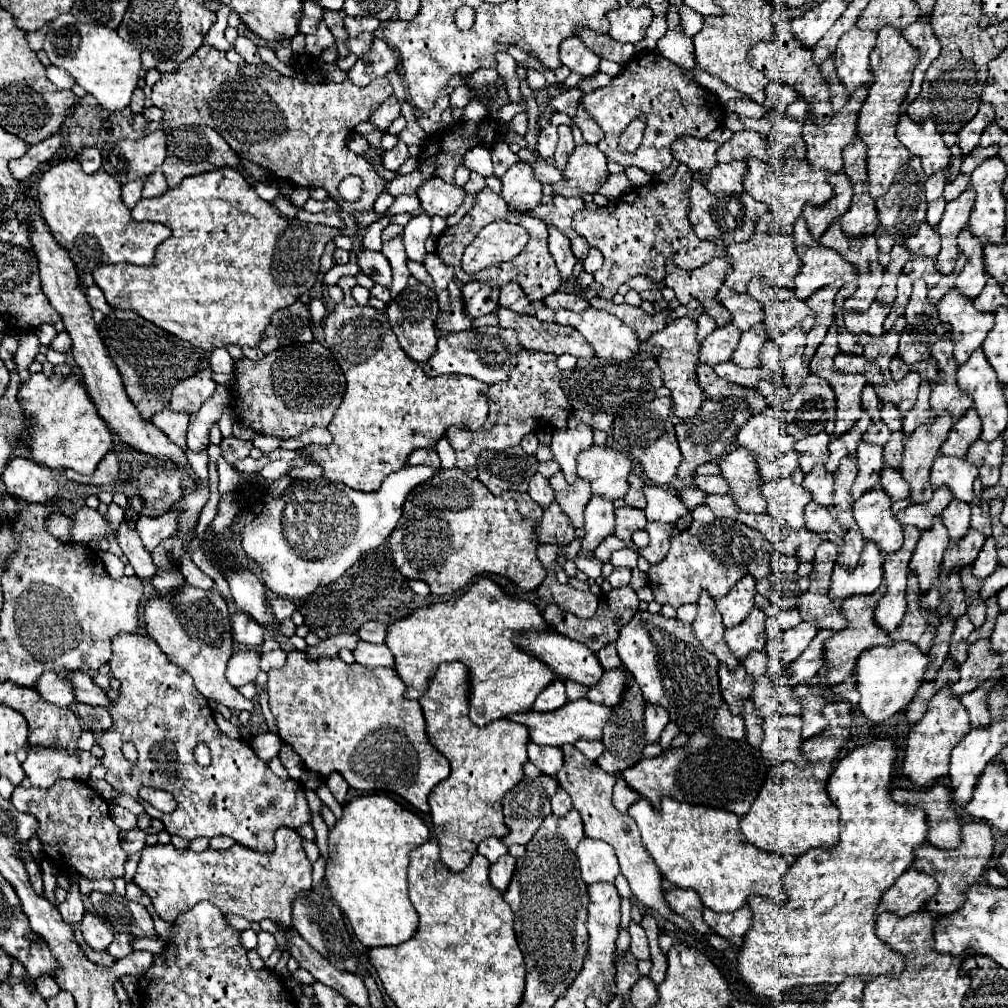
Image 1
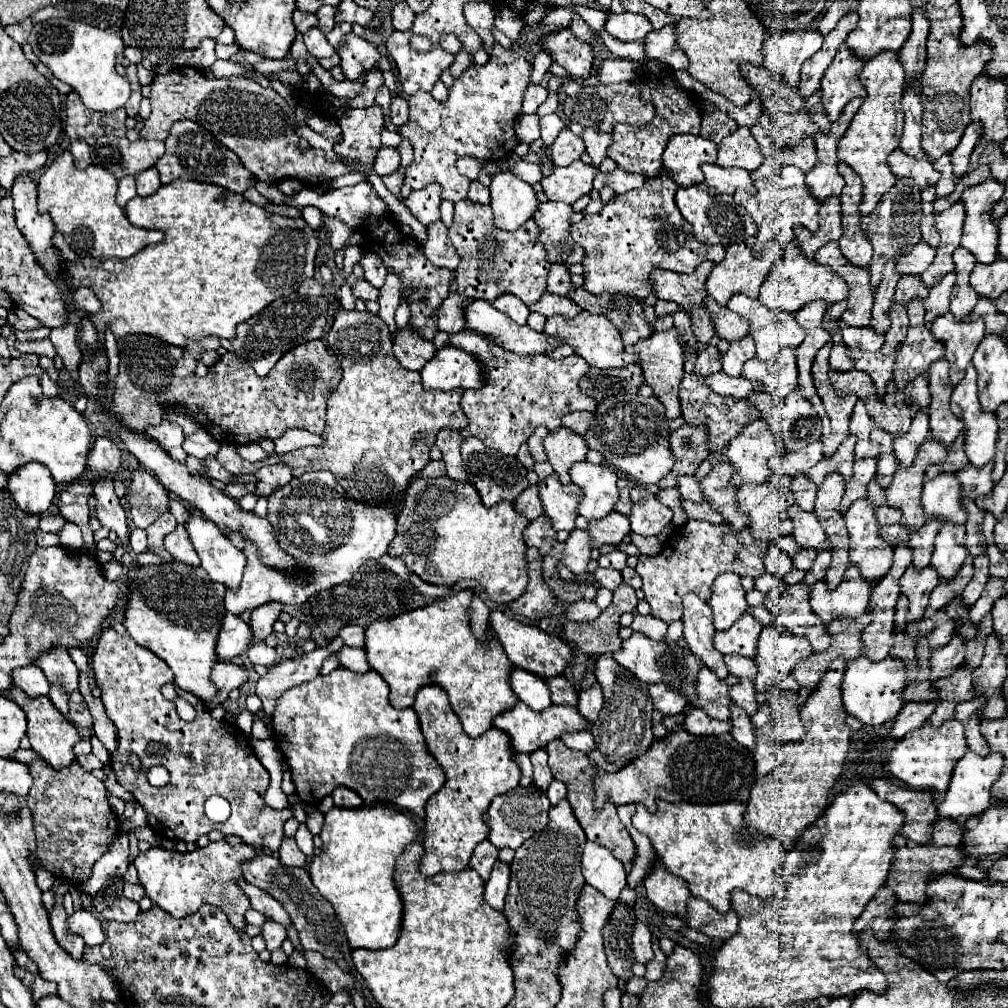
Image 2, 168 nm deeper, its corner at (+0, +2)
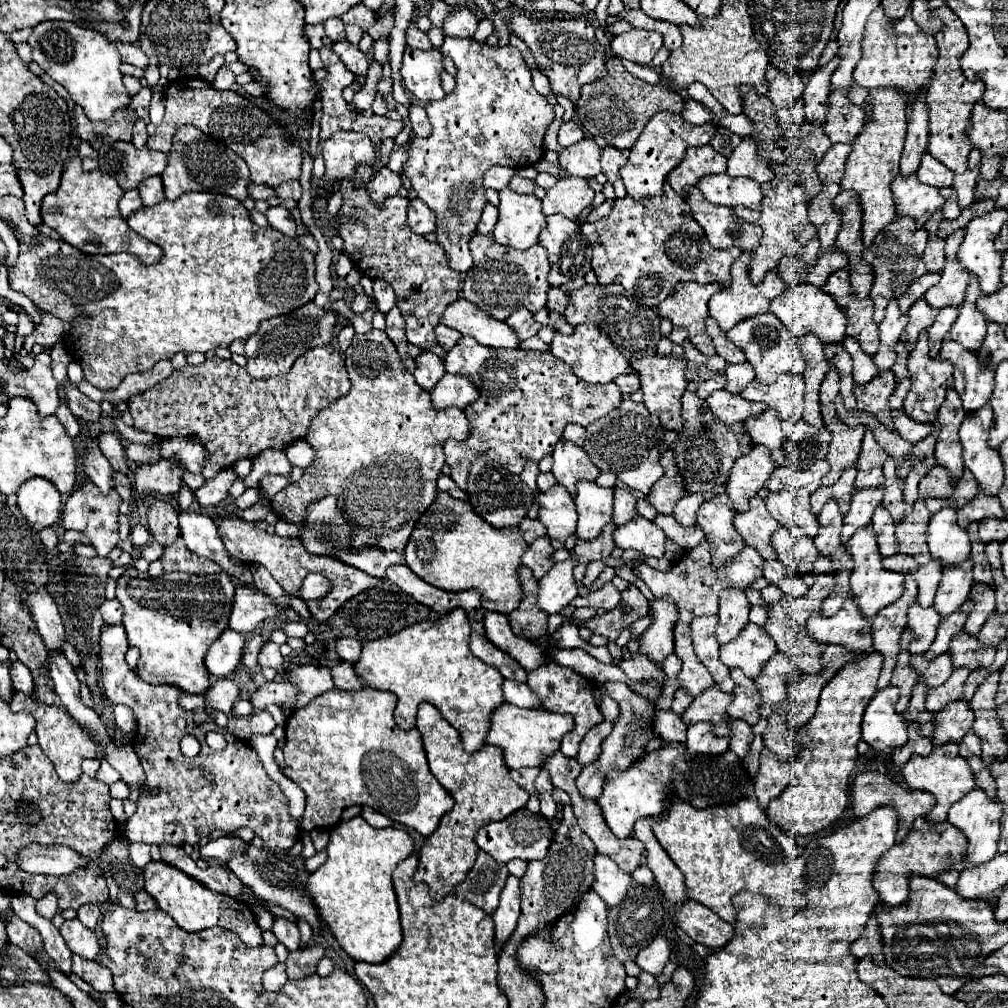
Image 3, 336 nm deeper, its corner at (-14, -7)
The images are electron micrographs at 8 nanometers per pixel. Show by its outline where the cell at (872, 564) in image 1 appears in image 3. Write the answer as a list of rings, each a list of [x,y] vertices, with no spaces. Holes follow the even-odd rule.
[[[847,598],[843,608],[831,618],[811,614],[807,620],[807,636],[819,644],[839,644],[853,654],[873,650],[871,624],[853,598]]]

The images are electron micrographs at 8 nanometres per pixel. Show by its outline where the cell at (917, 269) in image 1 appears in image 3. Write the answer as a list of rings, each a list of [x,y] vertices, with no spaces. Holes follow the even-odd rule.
[[[923,298],[917,300],[911,306],[911,310],[909,310],[909,324],[907,324],[907,328],[905,328],[903,336],[901,336],[901,340],[907,344],[907,352],[913,350],[915,342],[919,340],[919,334],[925,332],[933,324],[935,314],[937,314],[937,310],[931,308],[927,302],[923,302]]]

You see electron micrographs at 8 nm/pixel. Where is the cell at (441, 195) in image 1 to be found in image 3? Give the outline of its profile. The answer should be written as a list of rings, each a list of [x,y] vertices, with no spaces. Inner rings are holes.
[[[419,198],[411,200],[409,204],[409,226],[415,234],[429,234],[435,232],[435,212]]]

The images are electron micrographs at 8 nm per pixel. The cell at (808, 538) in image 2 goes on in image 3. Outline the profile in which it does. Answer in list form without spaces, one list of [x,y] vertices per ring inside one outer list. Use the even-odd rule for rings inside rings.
[[[777,528],[771,536],[771,546],[775,546],[777,558],[783,562],[789,576],[809,574],[819,552],[811,538],[801,536],[799,528]]]

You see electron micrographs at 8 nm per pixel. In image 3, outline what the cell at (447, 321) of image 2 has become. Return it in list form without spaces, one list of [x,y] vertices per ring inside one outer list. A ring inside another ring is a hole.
[[[439,324],[435,328],[435,334],[437,334],[437,342],[445,348],[445,352],[449,352],[455,346],[455,342],[461,338],[459,332],[455,332],[455,330],[451,330],[451,328],[443,326],[443,324]]]

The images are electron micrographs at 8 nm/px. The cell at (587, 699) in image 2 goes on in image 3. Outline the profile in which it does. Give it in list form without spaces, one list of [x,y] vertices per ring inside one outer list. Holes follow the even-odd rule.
[[[601,722],[601,724],[597,724],[587,736],[585,736],[585,740],[583,740],[583,744],[581,744],[581,748],[579,748],[579,752],[577,752],[577,760],[579,760],[579,764],[583,764],[583,766],[587,766],[587,764],[593,764],[597,758],[599,758],[599,752],[601,752],[601,742],[611,734],[611,730],[613,730],[613,724],[611,722]]]

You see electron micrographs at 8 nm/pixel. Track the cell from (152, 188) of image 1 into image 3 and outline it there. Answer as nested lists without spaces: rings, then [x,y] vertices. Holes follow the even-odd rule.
[[[159,176],[143,180],[143,184],[139,184],[137,190],[139,190],[141,200],[143,200],[145,206],[155,206],[161,200],[165,200],[165,192],[163,192],[163,184],[161,184]]]

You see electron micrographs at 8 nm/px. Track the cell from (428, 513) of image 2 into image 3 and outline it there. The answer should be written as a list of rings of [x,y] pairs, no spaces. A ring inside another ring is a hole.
[[[439,492],[435,502],[429,506],[429,510],[419,518],[409,544],[405,548],[405,562],[407,566],[427,584],[445,590],[445,592],[463,592],[463,590],[479,590],[481,592],[481,606],[483,610],[491,610],[491,612],[499,612],[499,614],[509,614],[519,606],[521,600],[521,588],[519,588],[519,580],[517,580],[517,568],[521,564],[521,556],[527,550],[527,544],[523,540],[521,530],[515,528],[491,528],[489,524],[485,524],[485,520],[481,520],[469,502],[463,500],[455,500],[445,492]]]

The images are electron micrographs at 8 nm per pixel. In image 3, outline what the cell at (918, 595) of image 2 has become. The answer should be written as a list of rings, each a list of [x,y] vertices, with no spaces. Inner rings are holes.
[[[917,602],[909,608],[907,616],[907,628],[913,632],[911,634],[911,644],[909,644],[909,654],[925,654],[929,646],[935,640],[935,632],[939,626],[941,618],[937,610],[931,608],[921,608]]]

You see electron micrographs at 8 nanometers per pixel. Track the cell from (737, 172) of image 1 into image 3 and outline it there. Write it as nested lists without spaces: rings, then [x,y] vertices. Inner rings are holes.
[[[711,174],[699,178],[697,188],[711,204],[721,206],[745,206],[751,210],[761,208],[761,188],[755,180],[731,178],[729,174]]]

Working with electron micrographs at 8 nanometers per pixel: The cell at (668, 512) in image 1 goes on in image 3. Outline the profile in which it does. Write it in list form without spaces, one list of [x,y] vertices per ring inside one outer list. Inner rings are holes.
[[[635,516],[631,522],[617,526],[615,534],[613,534],[613,542],[617,548],[621,550],[637,550],[643,556],[655,556],[655,558],[663,558],[665,552],[665,534],[649,520]]]

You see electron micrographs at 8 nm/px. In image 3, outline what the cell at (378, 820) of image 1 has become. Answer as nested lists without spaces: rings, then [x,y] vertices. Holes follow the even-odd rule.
[[[361,816],[339,822],[329,836],[327,844],[327,860],[319,866],[307,880],[307,896],[313,900],[319,918],[327,924],[333,938],[341,944],[341,948],[353,958],[361,962],[383,962],[387,960],[397,946],[401,944],[401,922],[399,922],[399,906],[393,890],[391,874],[399,860],[405,860],[413,854],[413,838],[399,828],[373,828]]]

